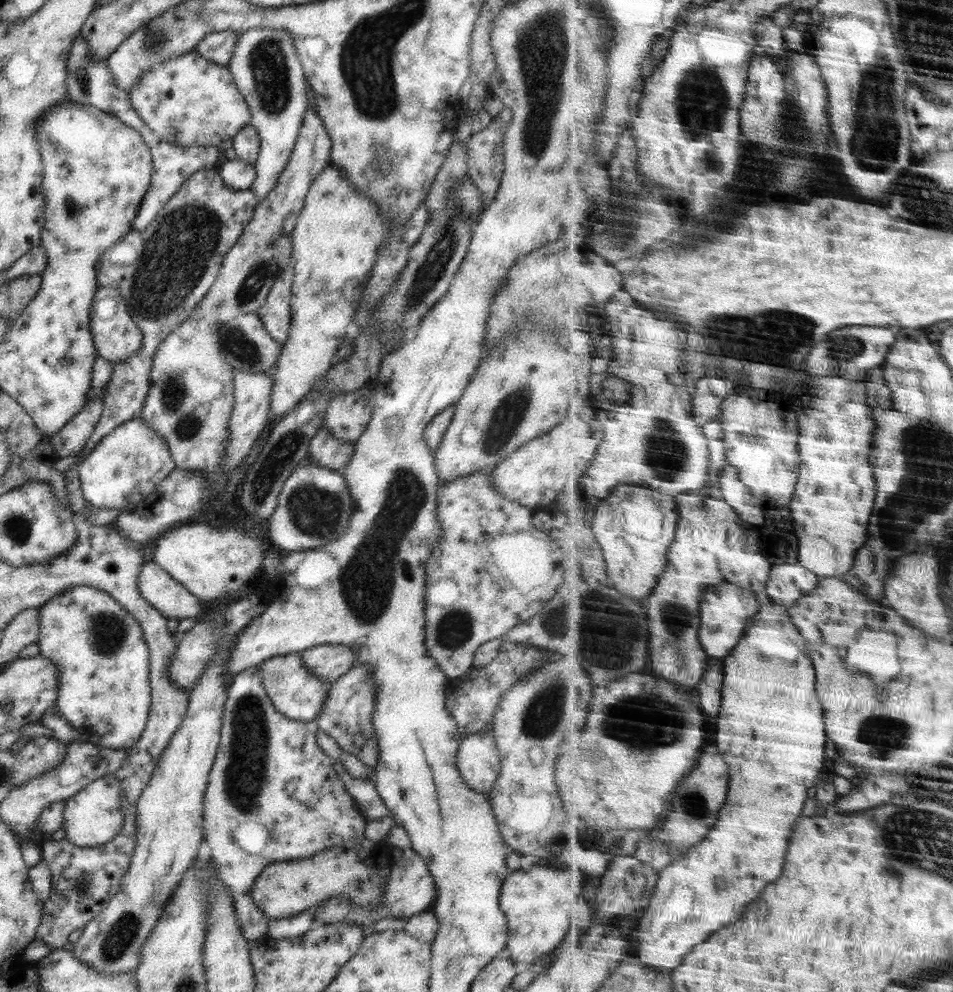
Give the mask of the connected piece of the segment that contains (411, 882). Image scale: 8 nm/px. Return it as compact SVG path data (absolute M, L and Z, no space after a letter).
M400 825L392 826L386 843L397 846L404 853L402 860L398 864L390 867L385 887L383 888L383 901L377 910L377 913L369 913L364 909L354 908L354 916L350 918L352 922L358 927L374 926L374 924L381 918L394 917L408 919L416 913L422 913L429 911L436 896L436 885L434 879L428 870L426 861L418 855L418 853L412 850L410 838Z

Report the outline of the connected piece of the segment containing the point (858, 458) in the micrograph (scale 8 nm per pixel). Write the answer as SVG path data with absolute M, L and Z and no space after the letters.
M834 376L816 379L812 385L817 391L804 400L804 408L798 412L802 416L801 479L790 505L801 543L801 565L821 577L836 577L850 574L858 562L857 554L869 542L869 526L878 494L876 474L870 462L876 420L874 408L868 406L865 382Z

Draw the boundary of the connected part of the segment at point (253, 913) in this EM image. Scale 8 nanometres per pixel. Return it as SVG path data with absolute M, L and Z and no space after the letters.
M259 667L232 676L223 713L220 744L203 800L203 834L212 851L211 860L218 868L218 878L233 898L239 928L246 940L251 941L266 936L270 920L254 904L251 895L256 877L272 864L308 859L322 849L360 838L368 821L346 792L334 762L318 746L311 724L292 721L274 708L263 687Z

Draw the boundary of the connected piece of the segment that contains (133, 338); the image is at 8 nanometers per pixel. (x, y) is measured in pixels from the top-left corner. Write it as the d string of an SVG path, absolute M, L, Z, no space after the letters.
M98 287L95 294L94 306L90 312L90 328L94 346L98 357L102 357L112 364L129 359L142 346L142 331L135 326L126 300L122 298L118 290L112 287Z

